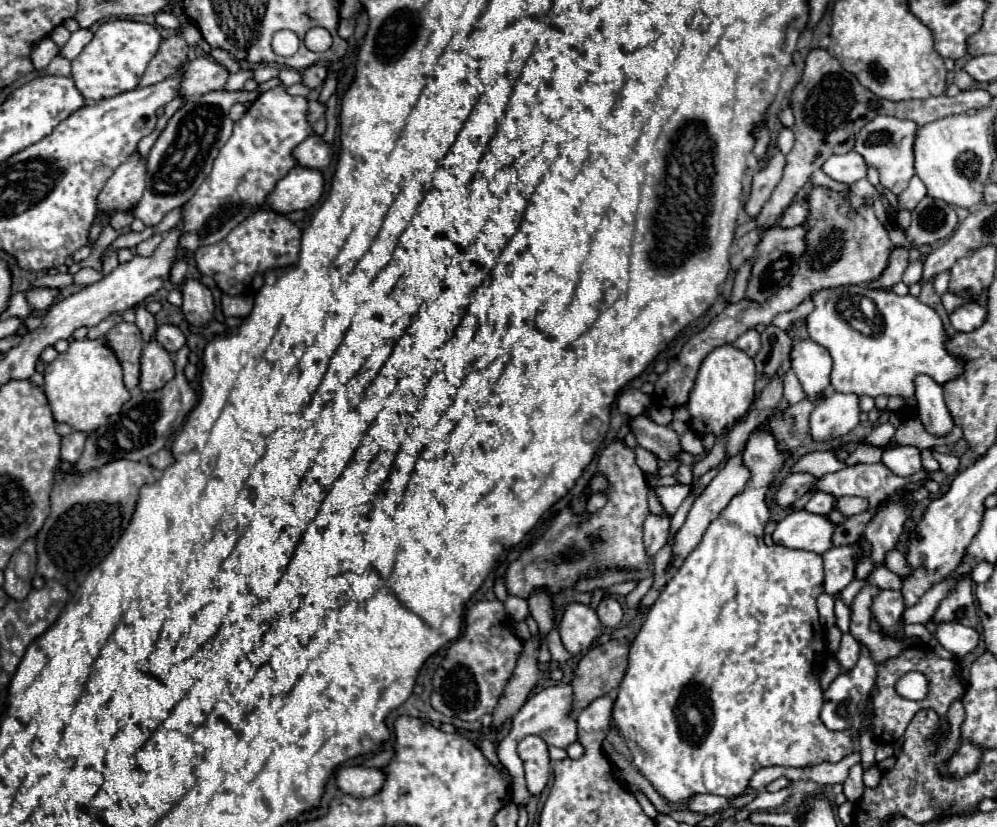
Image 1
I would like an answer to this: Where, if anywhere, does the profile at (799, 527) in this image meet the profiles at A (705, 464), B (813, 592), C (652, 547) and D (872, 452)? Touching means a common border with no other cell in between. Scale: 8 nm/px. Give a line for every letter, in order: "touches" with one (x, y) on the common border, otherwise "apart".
A: apart
B: touches (798, 549)
C: apart
D: apart

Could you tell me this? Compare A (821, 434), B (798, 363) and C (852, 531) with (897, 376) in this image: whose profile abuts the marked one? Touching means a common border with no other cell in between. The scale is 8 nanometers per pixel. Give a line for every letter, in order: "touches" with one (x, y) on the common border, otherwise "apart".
A: touches (845, 392)
B: touches (829, 355)
C: apart

